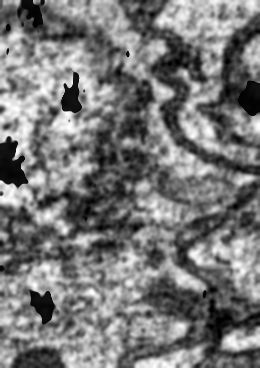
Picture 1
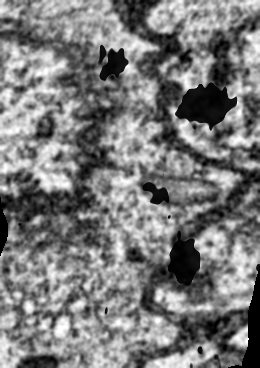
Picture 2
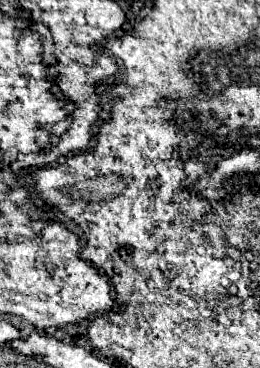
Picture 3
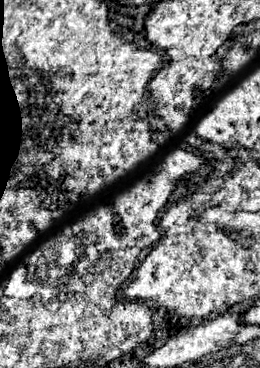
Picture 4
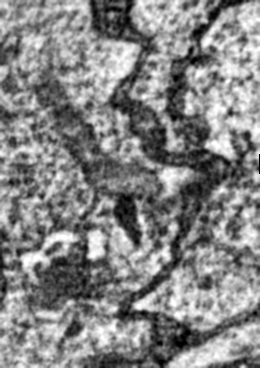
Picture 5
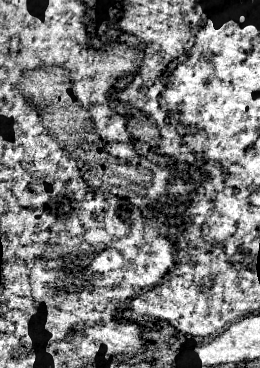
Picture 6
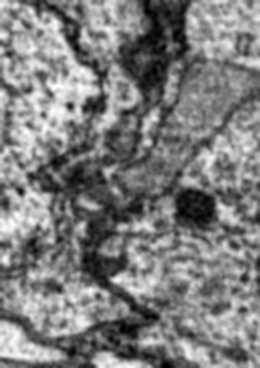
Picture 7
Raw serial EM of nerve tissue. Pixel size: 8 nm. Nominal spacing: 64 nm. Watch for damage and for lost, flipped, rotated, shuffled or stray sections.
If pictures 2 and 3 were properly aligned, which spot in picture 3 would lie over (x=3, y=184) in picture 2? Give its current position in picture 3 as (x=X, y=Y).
(x=256, y=184)

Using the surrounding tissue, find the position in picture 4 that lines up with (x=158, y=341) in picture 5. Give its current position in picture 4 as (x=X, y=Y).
(x=149, y=331)

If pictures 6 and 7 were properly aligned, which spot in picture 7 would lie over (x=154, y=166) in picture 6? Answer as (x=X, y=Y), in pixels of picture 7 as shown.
(x=105, y=166)

